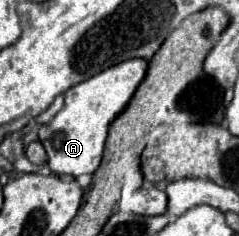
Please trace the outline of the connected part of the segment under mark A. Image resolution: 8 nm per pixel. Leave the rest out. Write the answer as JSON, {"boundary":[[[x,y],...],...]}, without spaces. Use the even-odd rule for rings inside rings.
{"boundary":[[[133,58],[75,84],[65,92],[63,110],[39,130],[39,142],[47,152],[47,166],[53,174],[77,178],[81,174],[93,174],[99,168],[109,126],[135,94],[145,76],[145,70],[147,60]]]}

